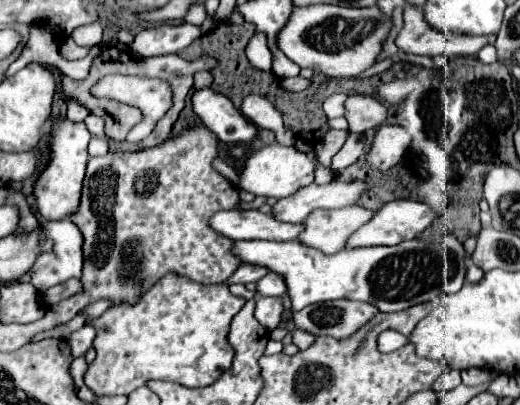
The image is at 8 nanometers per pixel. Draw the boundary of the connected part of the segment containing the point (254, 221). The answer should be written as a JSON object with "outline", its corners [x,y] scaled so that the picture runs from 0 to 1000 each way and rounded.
{"outline":[[[425,519],[406,538],[406,563],[444,593],[571,593],[579,578],[579,553],[548,553],[498,519]]]}

